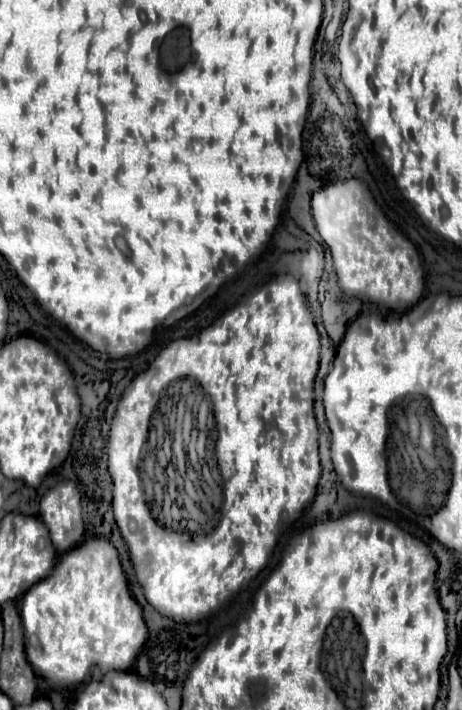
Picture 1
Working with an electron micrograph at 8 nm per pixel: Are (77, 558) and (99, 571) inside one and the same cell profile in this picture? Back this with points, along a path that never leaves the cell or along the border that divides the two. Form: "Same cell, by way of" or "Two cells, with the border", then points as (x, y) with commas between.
Same cell, by way of (88, 564)

